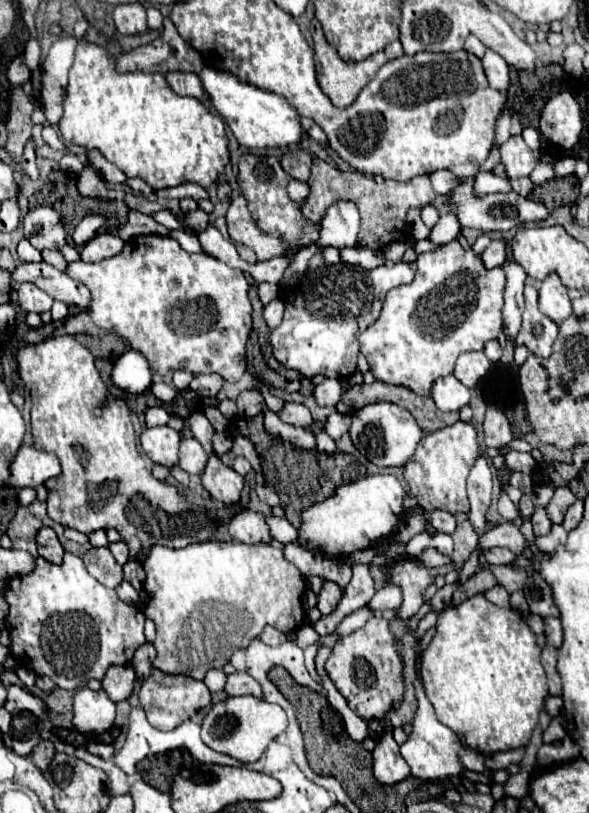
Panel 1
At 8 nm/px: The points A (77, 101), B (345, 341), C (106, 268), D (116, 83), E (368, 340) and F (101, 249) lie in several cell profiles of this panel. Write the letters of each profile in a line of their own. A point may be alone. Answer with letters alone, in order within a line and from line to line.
A D
B
C
E
F

